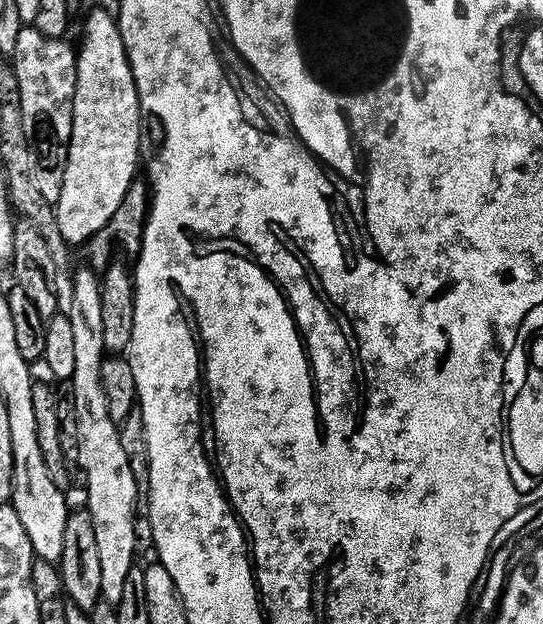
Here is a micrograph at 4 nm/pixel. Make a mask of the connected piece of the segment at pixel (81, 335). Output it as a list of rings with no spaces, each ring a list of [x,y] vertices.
[[[94,270],[79,271],[75,275],[75,284],[71,287],[71,311],[69,318],[73,325],[75,360],[77,369],[73,369],[73,377],[69,387],[75,390],[73,412],[75,415],[77,433],[79,434],[79,461],[87,474],[87,503],[86,506],[93,517],[93,529],[97,529],[97,550],[101,557],[101,589],[102,602],[107,605],[117,605],[125,594],[125,581],[129,573],[136,570],[135,563],[135,498],[140,498],[141,483],[135,480],[135,471],[131,468],[131,459],[119,440],[120,428],[109,417],[108,402],[105,401],[105,391],[101,385],[101,369],[105,358],[105,337],[101,322],[101,279]]]

